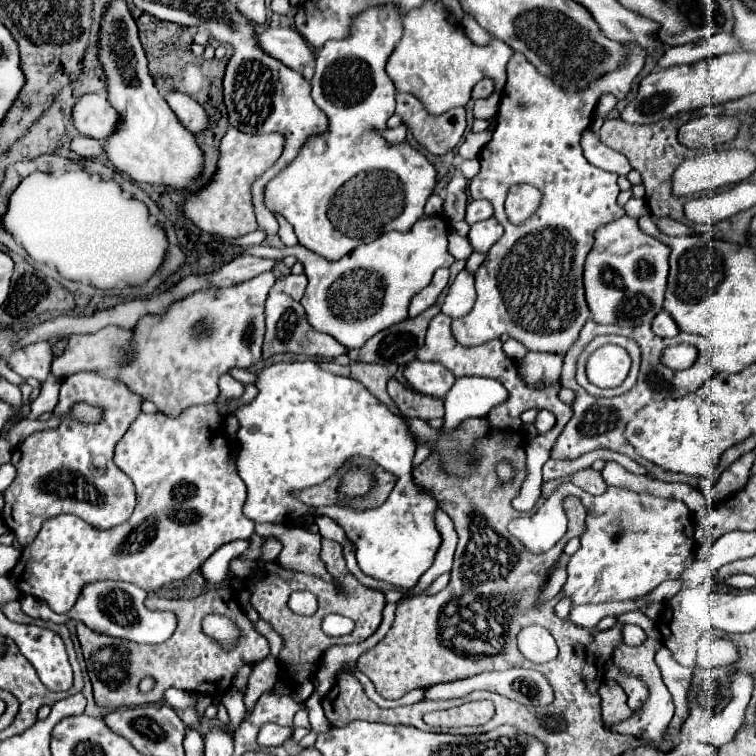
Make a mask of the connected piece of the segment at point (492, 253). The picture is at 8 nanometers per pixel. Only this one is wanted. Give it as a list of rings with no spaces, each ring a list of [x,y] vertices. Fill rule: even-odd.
[[[627,44],[627,48],[627,66],[613,74],[605,74],[601,80],[589,84],[581,92],[561,90],[553,84],[551,78],[541,76],[523,54],[515,52],[511,56],[507,64],[507,82],[501,92],[501,106],[497,112],[497,126],[493,138],[483,146],[479,154],[481,172],[471,180],[469,186],[473,198],[485,198],[493,204],[493,216],[501,222],[505,234],[491,246],[485,262],[475,272],[477,300],[473,310],[467,316],[455,318],[451,322],[453,338],[459,344],[479,346],[499,338],[501,334],[509,334],[511,338],[519,340],[527,350],[565,354],[579,336],[581,326],[587,322],[589,308],[583,294],[583,264],[593,246],[591,234],[595,232],[595,228],[615,218],[621,218],[625,210],[617,204],[617,176],[587,162],[581,150],[581,134],[591,126],[595,104],[603,94],[613,94],[617,100],[623,100],[631,92],[631,84],[641,72],[647,52],[635,44]],[[519,182],[535,186],[543,194],[543,198],[539,210],[531,218],[527,218],[523,224],[511,224],[505,216],[503,204],[509,188]]]

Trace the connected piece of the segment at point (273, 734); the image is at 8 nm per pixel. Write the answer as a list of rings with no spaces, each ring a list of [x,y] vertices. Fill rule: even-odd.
[[[265,724],[259,731],[257,742],[261,746],[283,746],[293,734],[293,728],[276,724]]]

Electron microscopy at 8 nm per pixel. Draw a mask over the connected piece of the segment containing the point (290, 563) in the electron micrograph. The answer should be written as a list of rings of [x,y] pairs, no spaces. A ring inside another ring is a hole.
[[[294,522],[287,524],[257,523],[255,532],[261,537],[273,536],[283,544],[281,554],[277,556],[277,564],[281,568],[313,574],[313,576],[327,580],[329,578],[327,572],[311,572],[311,562],[319,562],[321,535],[296,525],[297,523]],[[265,528],[267,532],[263,534]]]

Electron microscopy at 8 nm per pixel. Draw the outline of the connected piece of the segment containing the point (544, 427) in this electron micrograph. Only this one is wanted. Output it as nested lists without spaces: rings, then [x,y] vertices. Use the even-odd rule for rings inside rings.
[[[541,410],[539,416],[537,416],[537,422],[535,422],[535,428],[539,434],[545,434],[547,430],[551,430],[555,426],[555,416],[547,410]]]

